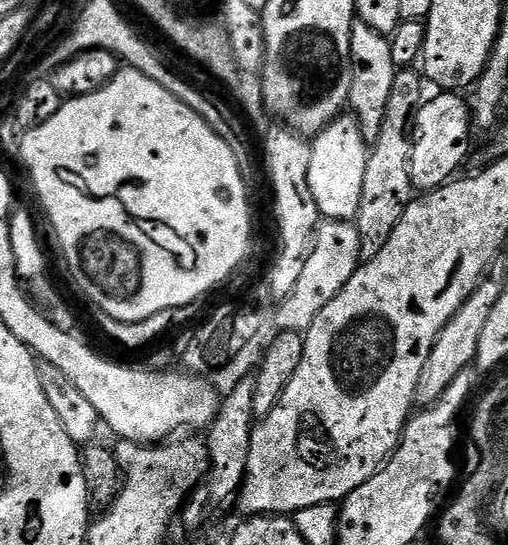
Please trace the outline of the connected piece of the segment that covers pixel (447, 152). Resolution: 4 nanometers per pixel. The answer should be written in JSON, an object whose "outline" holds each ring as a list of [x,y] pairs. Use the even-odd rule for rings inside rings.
{"outline":[[[438,92],[435,95],[435,98],[427,97],[423,101],[414,125],[412,184],[418,192],[429,192],[445,186],[459,173],[457,170],[461,168],[466,153],[467,158],[471,153],[472,115],[467,99],[458,92]]]}

